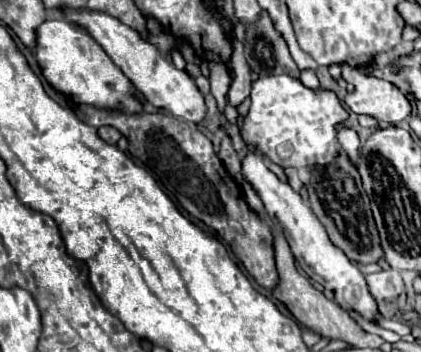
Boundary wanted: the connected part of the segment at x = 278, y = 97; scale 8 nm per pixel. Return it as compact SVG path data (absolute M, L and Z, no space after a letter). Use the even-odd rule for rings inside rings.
M279 74L257 78L251 86L249 98L251 106L239 130L249 148L255 148L281 168L327 166L337 158L337 124L343 124L349 118L349 112L333 90L311 90L303 86L301 80L289 74Z

